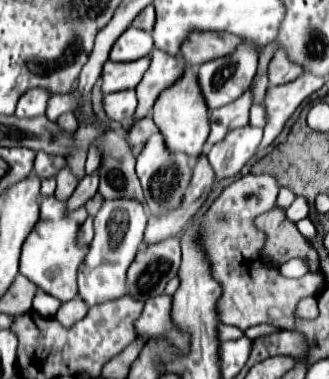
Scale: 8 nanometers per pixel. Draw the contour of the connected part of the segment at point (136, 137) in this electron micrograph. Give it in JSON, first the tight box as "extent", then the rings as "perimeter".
{"extent":[128,118,158,152],"perimeter":[[[142,118],[142,122],[138,120],[138,122],[130,128],[130,132],[128,132],[128,138],[130,138],[130,144],[132,144],[134,152],[140,152],[140,148],[144,146],[144,142],[146,142],[154,132],[158,132],[158,128],[156,128],[156,124],[152,122],[152,118]]]}

